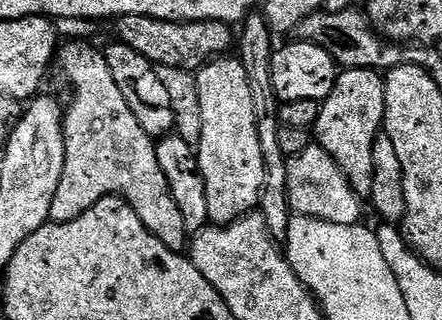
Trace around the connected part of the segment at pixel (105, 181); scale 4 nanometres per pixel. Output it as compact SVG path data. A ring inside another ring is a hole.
M69 41L60 48L59 67L65 74L67 82L73 86L73 100L67 103L63 114L65 117L65 160L63 161L63 177L59 181L59 189L55 189L55 201L51 201L50 220L55 223L75 221L91 205L95 205L103 197L117 195L125 199L135 209L139 221L167 249L184 252L191 236L187 225L183 225L183 216L179 213L179 205L175 205L175 197L171 197L171 189L167 185L167 177L163 177L163 169L159 169L157 144L147 133L143 133L143 125L135 121L135 113L131 113L131 105L127 105L127 97L115 85L115 77L111 77L111 69L107 69L107 61L100 50L96 51L89 41Z

